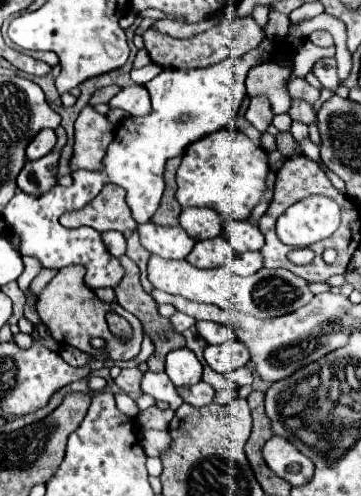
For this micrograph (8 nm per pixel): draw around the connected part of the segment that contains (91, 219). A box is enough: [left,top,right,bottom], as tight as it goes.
[61,183,137,233]

